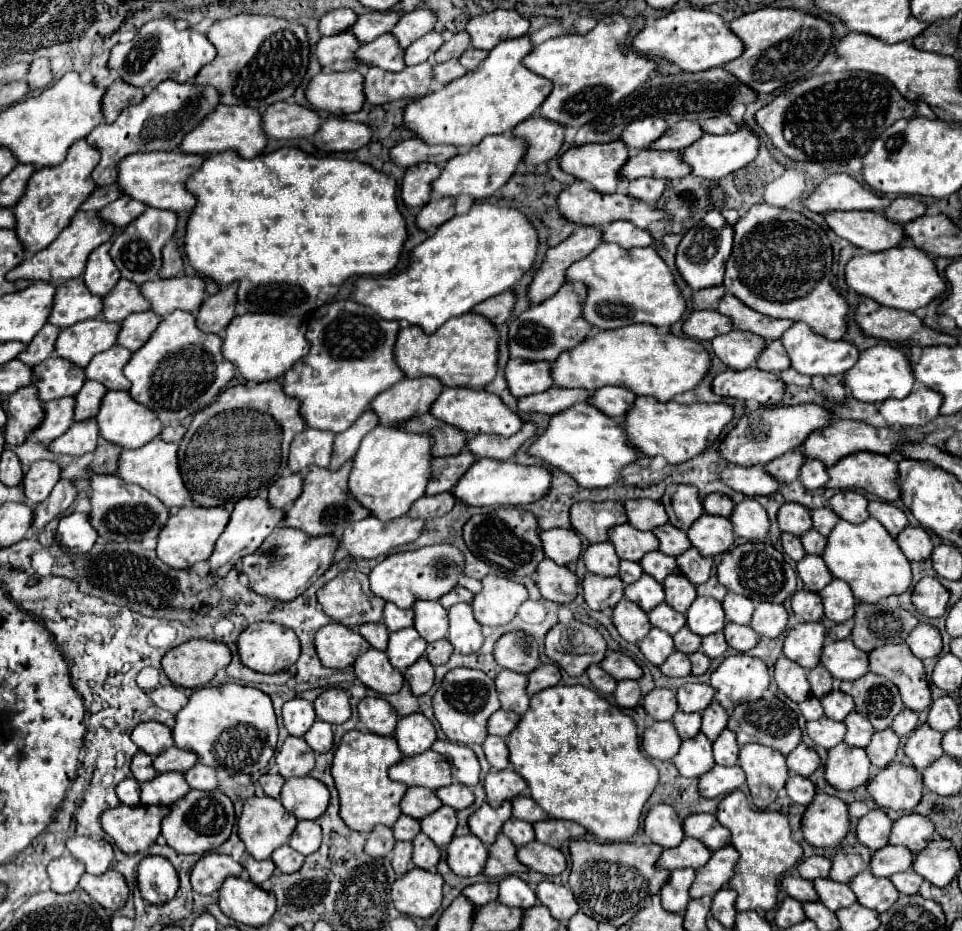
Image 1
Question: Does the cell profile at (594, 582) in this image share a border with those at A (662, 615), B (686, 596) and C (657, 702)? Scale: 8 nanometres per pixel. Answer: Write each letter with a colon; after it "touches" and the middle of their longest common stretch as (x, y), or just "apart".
A: apart
B: apart
C: apart

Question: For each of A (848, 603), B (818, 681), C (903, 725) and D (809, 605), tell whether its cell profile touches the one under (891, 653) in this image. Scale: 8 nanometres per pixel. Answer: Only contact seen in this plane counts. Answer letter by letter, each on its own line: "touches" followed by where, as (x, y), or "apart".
A: apart
B: apart
C: touches (911, 709)
D: apart

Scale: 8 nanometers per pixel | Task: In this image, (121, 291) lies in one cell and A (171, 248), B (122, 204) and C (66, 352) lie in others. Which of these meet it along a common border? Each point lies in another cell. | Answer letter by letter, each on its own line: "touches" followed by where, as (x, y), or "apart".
A: apart
B: apart
C: touches (108, 321)

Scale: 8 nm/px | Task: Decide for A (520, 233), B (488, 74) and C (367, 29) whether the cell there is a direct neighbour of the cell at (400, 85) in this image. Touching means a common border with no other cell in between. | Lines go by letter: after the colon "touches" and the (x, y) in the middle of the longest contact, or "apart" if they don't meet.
A: apart
B: touches (419, 97)
C: apart

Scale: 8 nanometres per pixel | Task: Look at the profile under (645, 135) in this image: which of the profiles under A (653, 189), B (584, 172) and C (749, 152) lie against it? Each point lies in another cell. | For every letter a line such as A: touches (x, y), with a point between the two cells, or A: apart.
A: apart
B: touches (624, 144)
C: apart

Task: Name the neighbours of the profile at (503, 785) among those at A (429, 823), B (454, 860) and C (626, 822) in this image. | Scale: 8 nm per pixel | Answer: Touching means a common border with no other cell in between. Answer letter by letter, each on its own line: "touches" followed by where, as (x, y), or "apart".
A: apart
B: apart
C: touches (522, 777)

